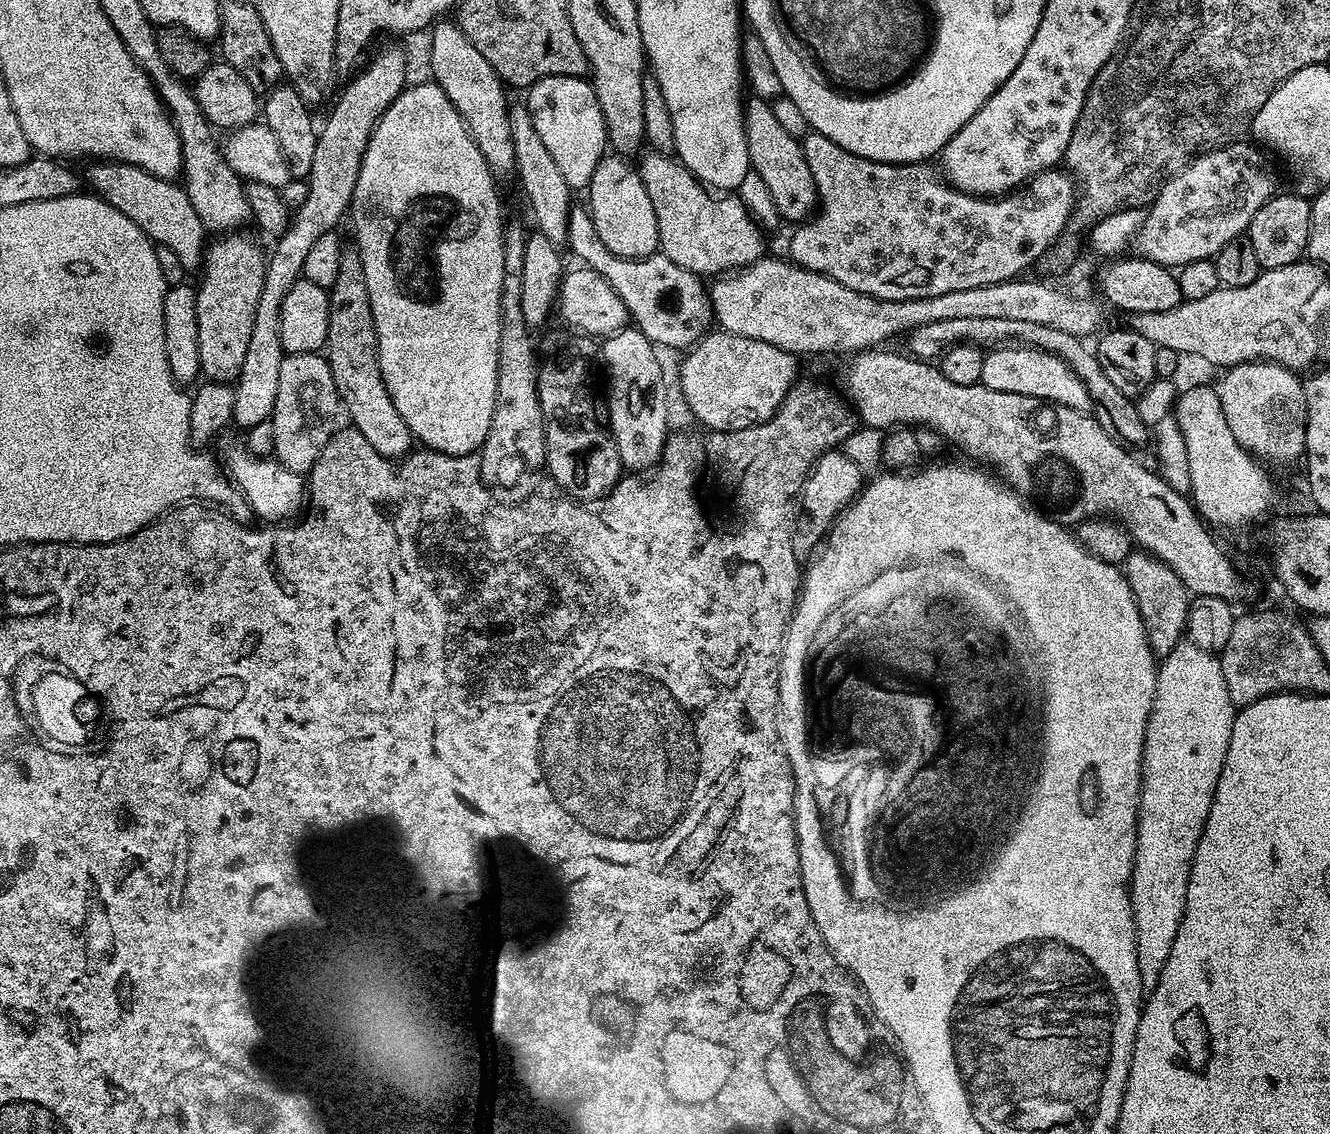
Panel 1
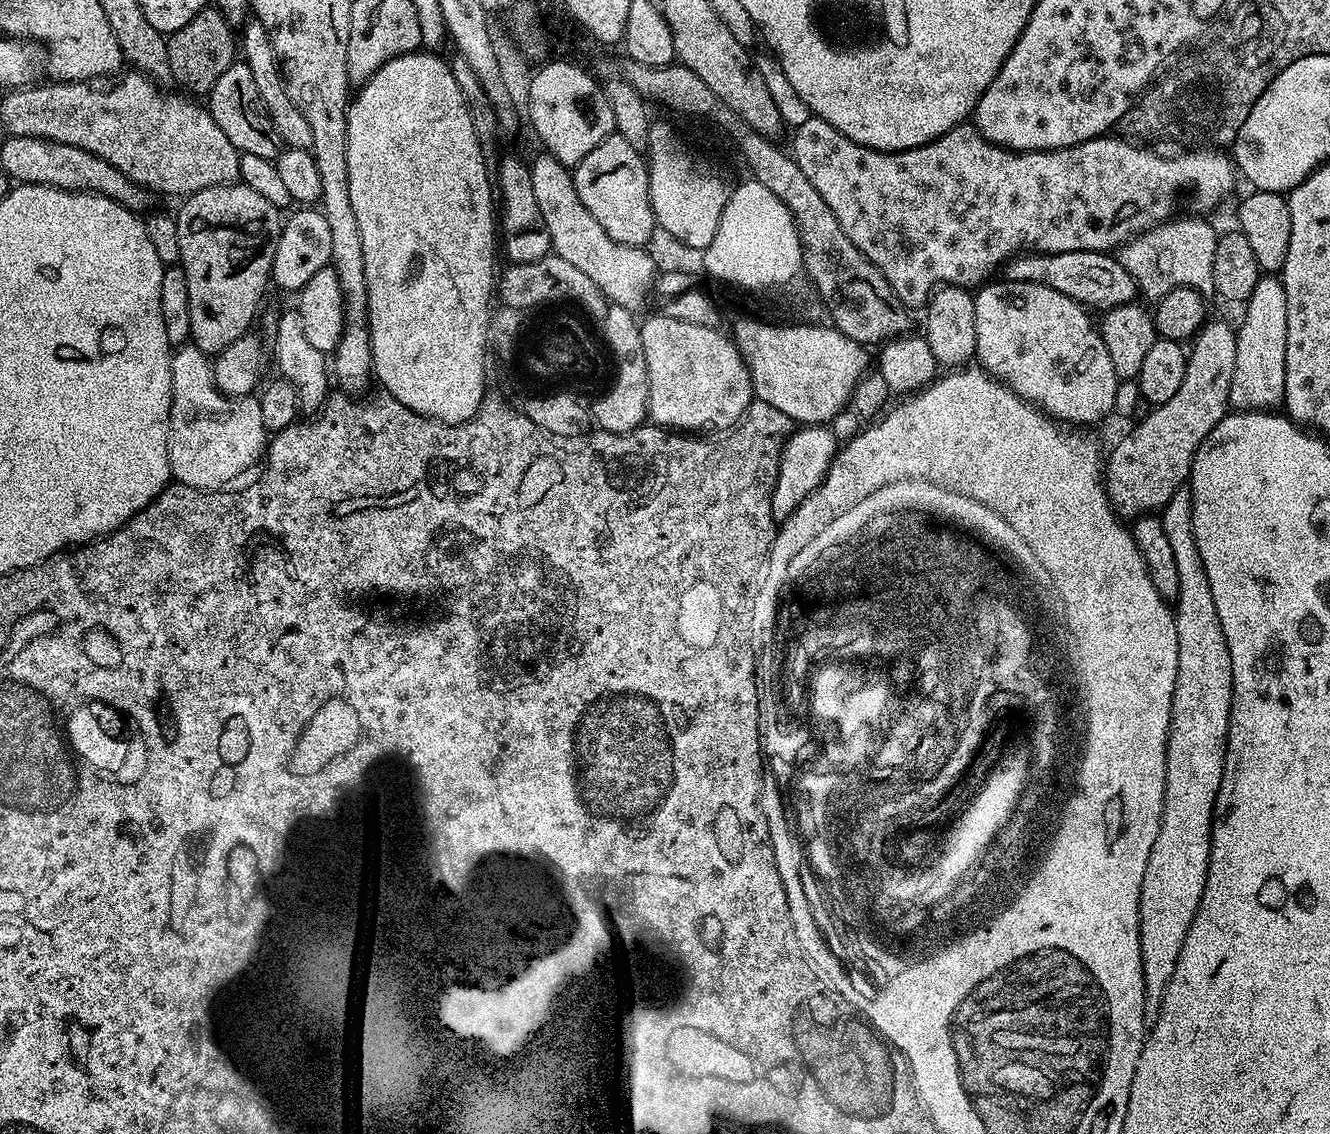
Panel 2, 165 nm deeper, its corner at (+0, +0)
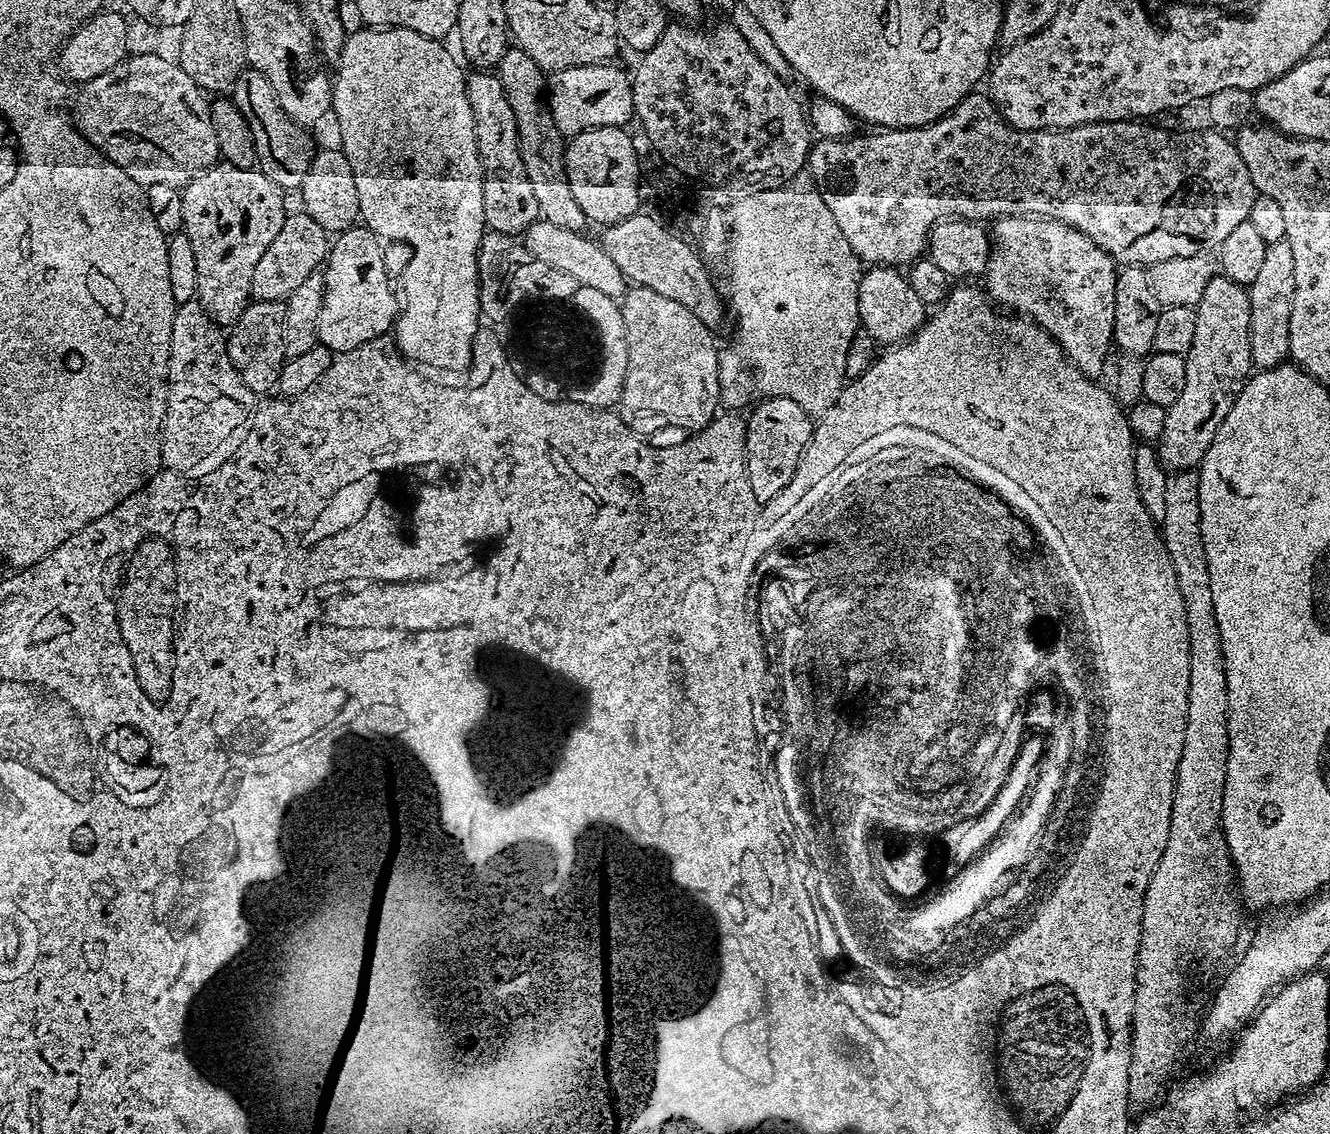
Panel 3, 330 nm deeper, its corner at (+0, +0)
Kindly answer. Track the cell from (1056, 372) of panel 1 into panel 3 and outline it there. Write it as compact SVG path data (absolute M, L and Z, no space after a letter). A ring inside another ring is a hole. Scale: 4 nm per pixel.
M1008 216L1005 220L995 221L990 228L990 239L992 257L986 273L987 299L1001 309L1031 318L1054 337L1057 346L1080 373L1089 378L1100 378L1098 376L1103 374L1108 364L1108 348L1113 347L1114 286L1118 271L1116 261L1076 228L1057 220L1042 220L1035 216Z

